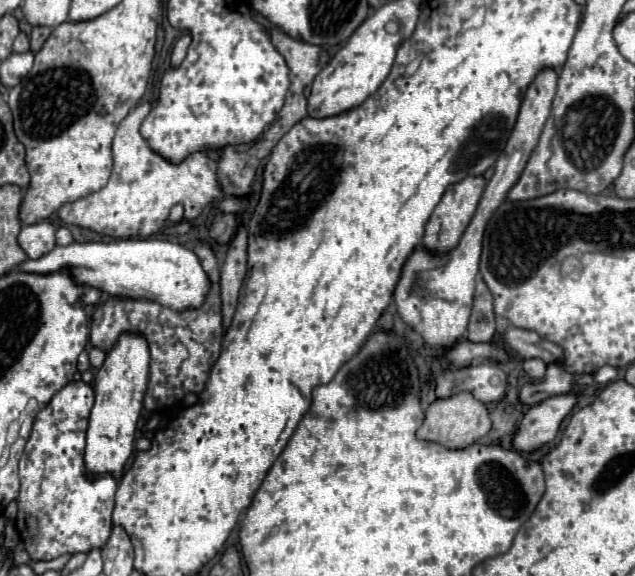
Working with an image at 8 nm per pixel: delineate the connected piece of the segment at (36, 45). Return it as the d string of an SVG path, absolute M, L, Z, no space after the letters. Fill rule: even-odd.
M34 27L32 33L30 33L30 51L32 53L38 53L50 33L52 33L50 27Z

